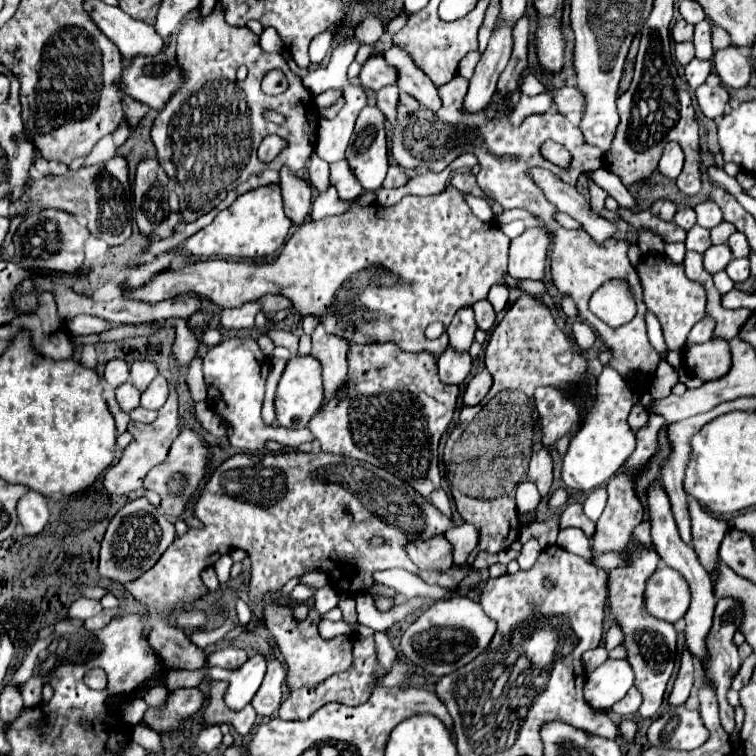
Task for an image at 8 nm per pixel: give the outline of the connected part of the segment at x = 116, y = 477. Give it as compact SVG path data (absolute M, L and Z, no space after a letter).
M171 386L169 390L169 398L167 402L163 404L163 408L159 410L159 416L155 422L151 424L141 424L141 422L129 422L127 430L133 434L133 440L129 442L129 446L125 448L121 460L111 466L105 474L105 490L111 492L111 494L129 494L129 492L135 492L137 488L141 488L147 472L161 464L165 458L167 458L167 452L169 452L169 446L173 444L173 440L177 438L179 434L179 418L177 418L177 390L175 386Z

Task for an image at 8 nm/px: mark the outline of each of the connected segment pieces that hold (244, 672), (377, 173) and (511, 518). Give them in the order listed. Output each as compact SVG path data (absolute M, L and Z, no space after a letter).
M261 652L251 656L237 670L223 670L223 674L219 674L221 670L215 670L217 672L215 680L227 680L229 682L229 688L225 692L227 706L233 710L245 708L253 700L255 692L259 690L263 676L265 676L265 670L267 670L267 658Z
M365 106L359 114L345 158L365 190L381 188L387 174L387 134L385 114L377 106Z
M451 492L451 496L455 500L455 506L457 506L457 512L461 514L461 518L479 528L479 544L469 554L467 564L473 564L473 558L479 550L501 552L501 550L507 550L519 538L521 526L515 516L515 494L513 492L509 492L509 496L497 496L497 500L471 500L471 506L469 506L467 498L473 498L473 496L461 496L461 492Z

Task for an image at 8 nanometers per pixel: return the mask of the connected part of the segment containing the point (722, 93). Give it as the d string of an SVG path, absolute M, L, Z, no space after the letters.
M701 84L701 88L695 90L695 98L701 112L711 120L719 120L725 114L725 106L729 102L729 94L723 86L711 88L707 84Z

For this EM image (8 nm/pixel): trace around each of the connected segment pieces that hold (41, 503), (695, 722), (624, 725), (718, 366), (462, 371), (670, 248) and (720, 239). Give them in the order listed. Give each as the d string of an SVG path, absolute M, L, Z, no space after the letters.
M27 492L17 502L17 516L19 516L19 522L27 536L39 534L49 520L47 498L39 496L37 492Z
M685 706L665 710L647 732L649 744L657 748L675 750L695 750L709 738L707 728L701 722L697 710L687 710Z
M623 720L623 722L619 724L619 734L621 734L621 738L623 738L625 742L635 742L635 734L637 734L635 722Z
M711 340L699 346L687 346L683 350L683 362L703 382L725 376L731 368L731 350L725 340Z
M447 348L445 354L441 354L441 358L437 360L437 366L443 384L461 386L471 372L471 358L469 354L457 354L453 352L453 348Z
M679 242L667 244L667 246L665 246L665 254L667 254L673 262L681 264L681 262L683 262L683 258L685 258L685 244L679 244Z
M721 222L721 224L717 224L717 226L711 230L711 242L713 242L713 244L725 244L727 238L729 238L733 232L735 232L733 224Z

